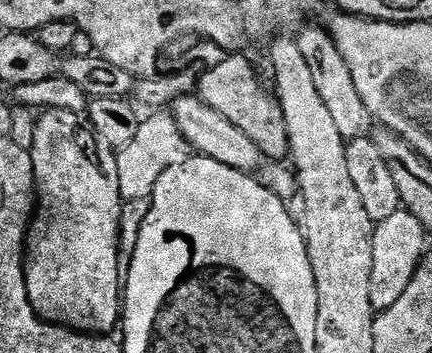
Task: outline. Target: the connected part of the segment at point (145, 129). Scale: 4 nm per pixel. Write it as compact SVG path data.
M156 112L152 117L144 118L132 141L121 149L116 156L117 179L120 180L120 192L125 201L147 201L153 195L153 186L160 175L178 163L184 163L190 157L190 147L182 137L174 117L168 112Z

